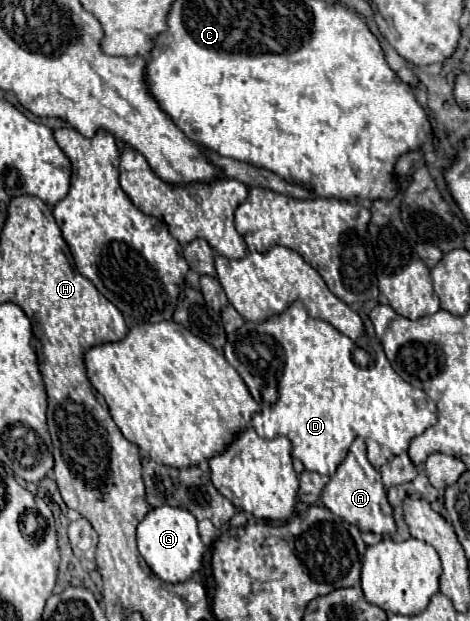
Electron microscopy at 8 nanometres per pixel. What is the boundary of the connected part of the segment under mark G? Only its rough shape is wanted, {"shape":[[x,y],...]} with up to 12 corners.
{"shape":[[157,507],[137,527],[151,571],[181,583],[201,569],[197,519]]}

